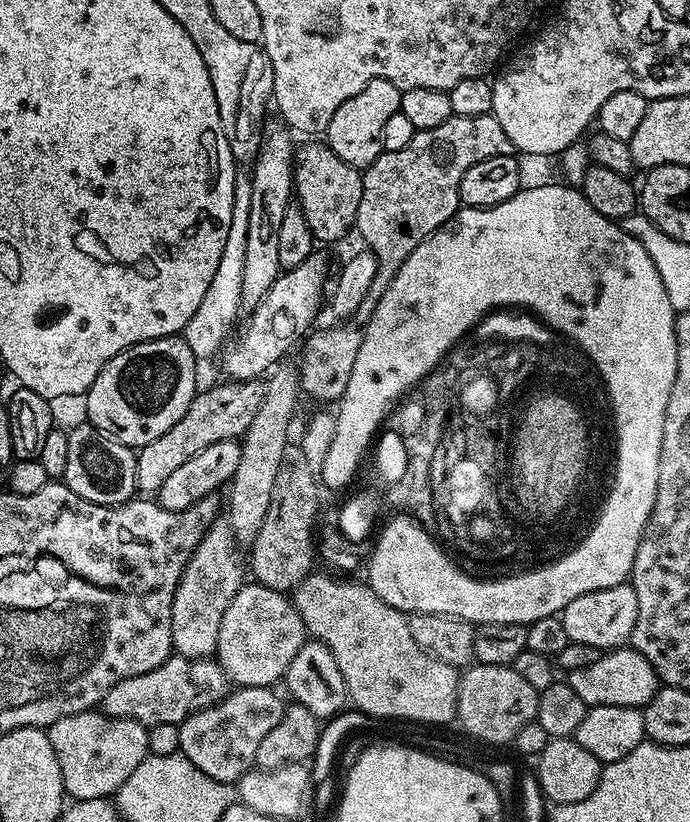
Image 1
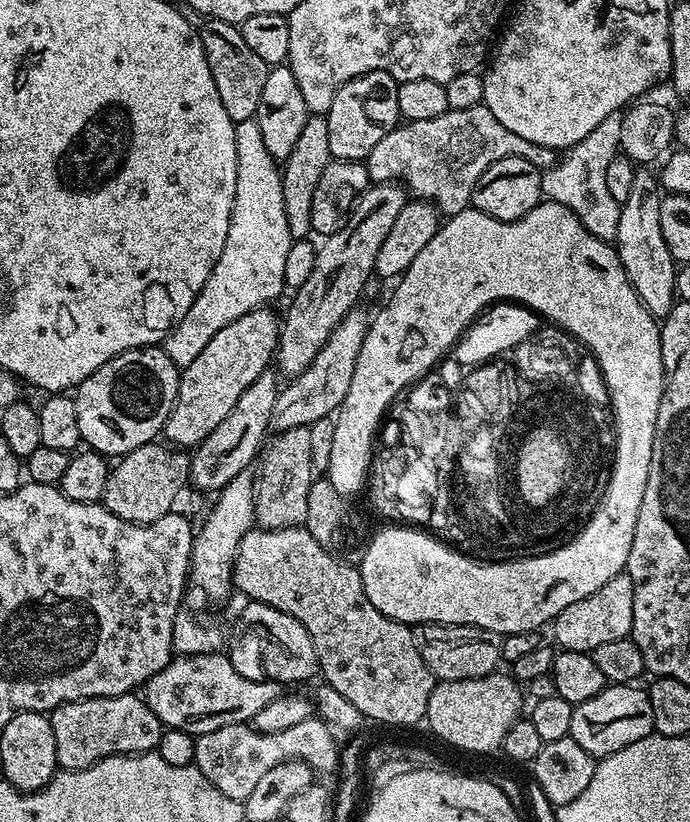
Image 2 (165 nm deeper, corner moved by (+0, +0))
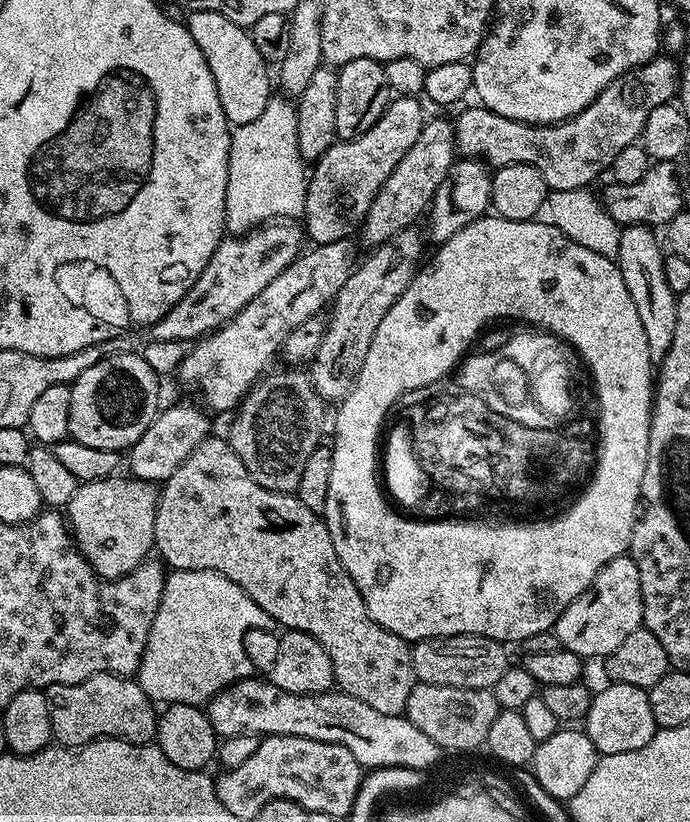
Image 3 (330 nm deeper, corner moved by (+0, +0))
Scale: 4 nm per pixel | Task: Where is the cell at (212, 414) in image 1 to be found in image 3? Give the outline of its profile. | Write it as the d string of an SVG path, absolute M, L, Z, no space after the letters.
M122 476L80 484L66 505L66 519L77 548L97 576L106 580L130 575L149 559L156 543L154 518L160 501L157 485L135 478L123 480Z

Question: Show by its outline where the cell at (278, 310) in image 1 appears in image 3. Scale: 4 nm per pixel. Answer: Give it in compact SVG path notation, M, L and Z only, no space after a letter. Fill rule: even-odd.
M172 404L163 409L157 415L156 421L149 426L146 434L138 438L132 447L126 452L126 468L133 477L138 480L145 480L157 486L163 485L165 480L190 458L190 454L202 441L209 439L208 416L209 413L203 407L195 408L192 404ZM208 415L208 416L207 416Z

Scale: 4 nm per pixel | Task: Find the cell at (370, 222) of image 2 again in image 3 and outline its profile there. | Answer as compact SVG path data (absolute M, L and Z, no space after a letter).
M429 119L424 125L422 134L418 134L418 142L406 150L406 158L394 166L394 174L386 178L382 190L374 198L370 210L362 225L362 236L368 246L385 244L391 236L398 234L403 228L411 228L416 219L423 217L432 206L438 186L450 174L452 165L456 163L456 129L453 121Z

